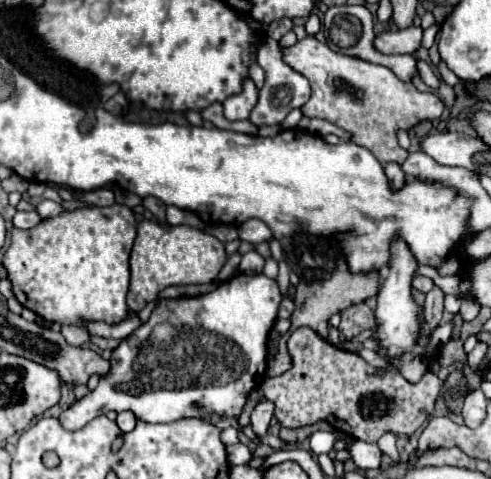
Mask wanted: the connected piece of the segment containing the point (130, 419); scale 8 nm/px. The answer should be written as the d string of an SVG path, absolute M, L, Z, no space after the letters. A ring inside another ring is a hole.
M122 411L122 413L118 413L116 423L118 423L118 427L126 433L126 431L134 429L134 425L136 425L136 415L134 415L132 411Z

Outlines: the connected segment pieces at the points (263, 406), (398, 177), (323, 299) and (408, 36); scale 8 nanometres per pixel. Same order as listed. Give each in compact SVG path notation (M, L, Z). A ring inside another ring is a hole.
M268 399L260 401L254 407L254 411L252 411L252 427L254 427L254 431L256 431L258 437L264 437L266 435L268 423L270 423L272 415L274 415L274 403L268 401Z
M386 163L384 171L386 171L386 177L388 177L390 189L392 191L400 191L404 187L404 173L402 173L400 165L398 163Z
M296 231L290 237L282 239L282 251L284 259L300 277L300 285L296 287L296 299L294 299L294 313L292 313L292 327L290 331L298 327L310 327L320 337L328 337L328 319L336 311L344 311L346 307L354 303L362 303L368 297L374 297L380 291L380 273L368 271L368 273L352 273L346 257L340 253L340 239L336 235L310 235L306 231Z
M406 27L406 29L390 29L382 31L374 37L374 49L380 53L400 53L400 55L412 55L418 51L422 41L422 29L420 27Z

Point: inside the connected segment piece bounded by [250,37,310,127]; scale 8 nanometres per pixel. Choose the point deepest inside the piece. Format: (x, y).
(284, 89)

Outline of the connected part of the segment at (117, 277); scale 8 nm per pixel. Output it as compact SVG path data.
M124 205L82 207L76 211L64 211L56 217L44 219L36 227L26 231L14 227L12 243L2 257L2 265L6 267L16 299L42 319L74 327L84 327L86 321L104 321L112 325L128 317L126 305L126 291L130 281L128 257L134 239L136 239L136 221L128 207Z

